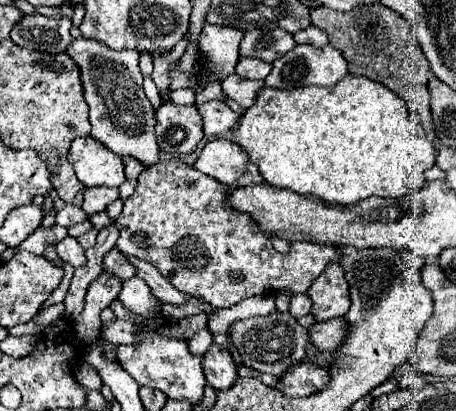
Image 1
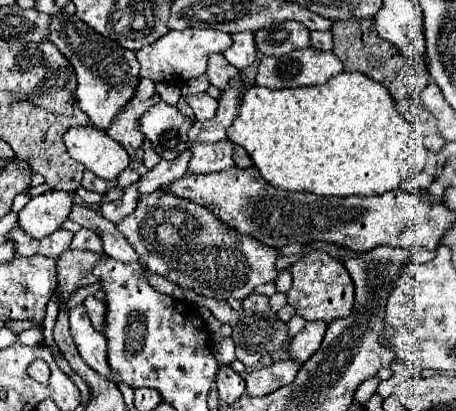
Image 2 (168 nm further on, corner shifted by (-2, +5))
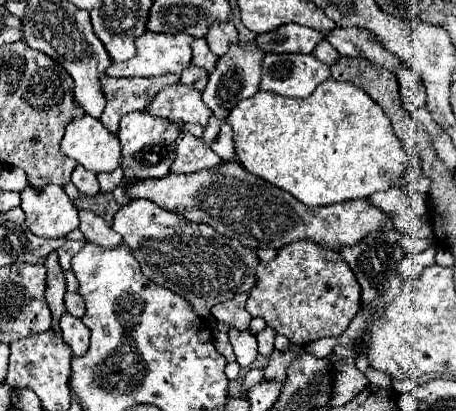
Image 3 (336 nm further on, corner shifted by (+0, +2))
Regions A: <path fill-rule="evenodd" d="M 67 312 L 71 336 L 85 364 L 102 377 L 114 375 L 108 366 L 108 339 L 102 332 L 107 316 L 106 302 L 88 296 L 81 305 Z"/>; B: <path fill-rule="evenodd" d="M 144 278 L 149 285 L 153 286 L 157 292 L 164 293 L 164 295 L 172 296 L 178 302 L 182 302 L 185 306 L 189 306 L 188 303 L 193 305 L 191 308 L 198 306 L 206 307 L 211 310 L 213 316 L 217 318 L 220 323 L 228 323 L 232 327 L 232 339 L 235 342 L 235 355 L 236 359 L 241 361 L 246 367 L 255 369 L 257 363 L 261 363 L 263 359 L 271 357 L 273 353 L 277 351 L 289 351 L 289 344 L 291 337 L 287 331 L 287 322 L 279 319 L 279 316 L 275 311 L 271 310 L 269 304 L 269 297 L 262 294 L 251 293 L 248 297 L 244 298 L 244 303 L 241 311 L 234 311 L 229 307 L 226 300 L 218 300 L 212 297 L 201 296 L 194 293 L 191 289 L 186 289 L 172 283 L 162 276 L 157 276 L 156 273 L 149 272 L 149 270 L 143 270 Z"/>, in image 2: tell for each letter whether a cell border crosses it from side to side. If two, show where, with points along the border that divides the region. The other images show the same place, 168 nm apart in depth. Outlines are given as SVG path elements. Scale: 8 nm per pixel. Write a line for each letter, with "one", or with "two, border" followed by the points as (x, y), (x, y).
A: two, border (83, 303), (91, 325), (101, 332)
B: one

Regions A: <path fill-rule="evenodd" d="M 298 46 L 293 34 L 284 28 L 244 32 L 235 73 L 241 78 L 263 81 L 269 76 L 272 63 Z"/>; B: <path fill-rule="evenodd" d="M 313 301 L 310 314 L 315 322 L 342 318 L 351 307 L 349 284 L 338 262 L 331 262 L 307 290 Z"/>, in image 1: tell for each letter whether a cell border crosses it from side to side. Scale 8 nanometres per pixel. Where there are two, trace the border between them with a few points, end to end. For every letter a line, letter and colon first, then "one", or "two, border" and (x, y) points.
A: two, border (240, 55), (246, 54), (258, 57), (265, 62), (271, 63)
B: one

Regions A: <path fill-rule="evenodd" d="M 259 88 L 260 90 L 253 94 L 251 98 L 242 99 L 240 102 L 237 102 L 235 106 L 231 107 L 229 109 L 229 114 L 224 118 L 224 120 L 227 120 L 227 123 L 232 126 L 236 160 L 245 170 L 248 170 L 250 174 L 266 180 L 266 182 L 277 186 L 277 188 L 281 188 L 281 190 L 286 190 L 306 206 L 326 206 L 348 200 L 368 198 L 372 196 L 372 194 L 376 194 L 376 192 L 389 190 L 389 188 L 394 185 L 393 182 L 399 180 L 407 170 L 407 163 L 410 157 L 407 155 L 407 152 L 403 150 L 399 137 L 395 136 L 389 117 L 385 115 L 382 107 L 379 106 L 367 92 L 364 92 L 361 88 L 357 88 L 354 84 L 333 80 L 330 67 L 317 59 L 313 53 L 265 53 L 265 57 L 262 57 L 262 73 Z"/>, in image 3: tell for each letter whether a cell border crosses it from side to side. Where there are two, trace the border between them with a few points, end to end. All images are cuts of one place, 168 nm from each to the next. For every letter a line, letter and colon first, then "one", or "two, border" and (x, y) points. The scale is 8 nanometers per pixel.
A: two, border (331, 79), (323, 81), (303, 98), (281, 95), (260, 89)

